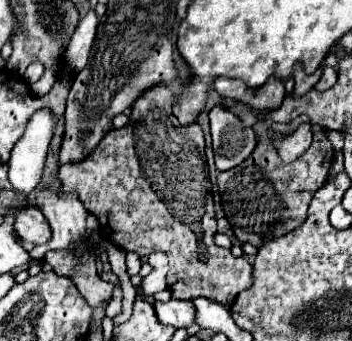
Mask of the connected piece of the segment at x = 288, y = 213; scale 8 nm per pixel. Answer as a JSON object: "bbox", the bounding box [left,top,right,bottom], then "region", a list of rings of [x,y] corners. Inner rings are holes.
{"bbox":[218,115,334,247],"region":[[[300,115],[296,121],[286,123],[286,125],[274,123],[270,119],[258,121],[252,127],[258,137],[258,145],[252,151],[252,155],[246,161],[242,161],[238,167],[218,173],[218,191],[222,197],[222,209],[240,243],[252,243],[254,247],[260,247],[262,243],[278,235],[284,235],[286,231],[292,231],[294,227],[300,227],[304,223],[306,209],[316,189],[322,187],[322,183],[326,183],[328,171],[334,159],[334,147],[328,139],[328,129],[314,123],[312,147],[306,153],[302,153],[300,159],[292,163],[284,163],[280,159],[276,149],[272,147],[272,141],[268,139],[268,129],[290,133],[300,123],[308,123],[308,121],[310,117],[306,115]]]}

